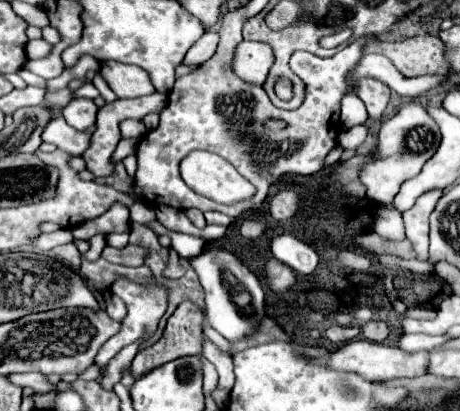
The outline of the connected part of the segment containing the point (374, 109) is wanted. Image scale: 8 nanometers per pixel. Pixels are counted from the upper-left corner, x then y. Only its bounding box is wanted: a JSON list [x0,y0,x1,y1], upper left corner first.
[356,78,388,120]

